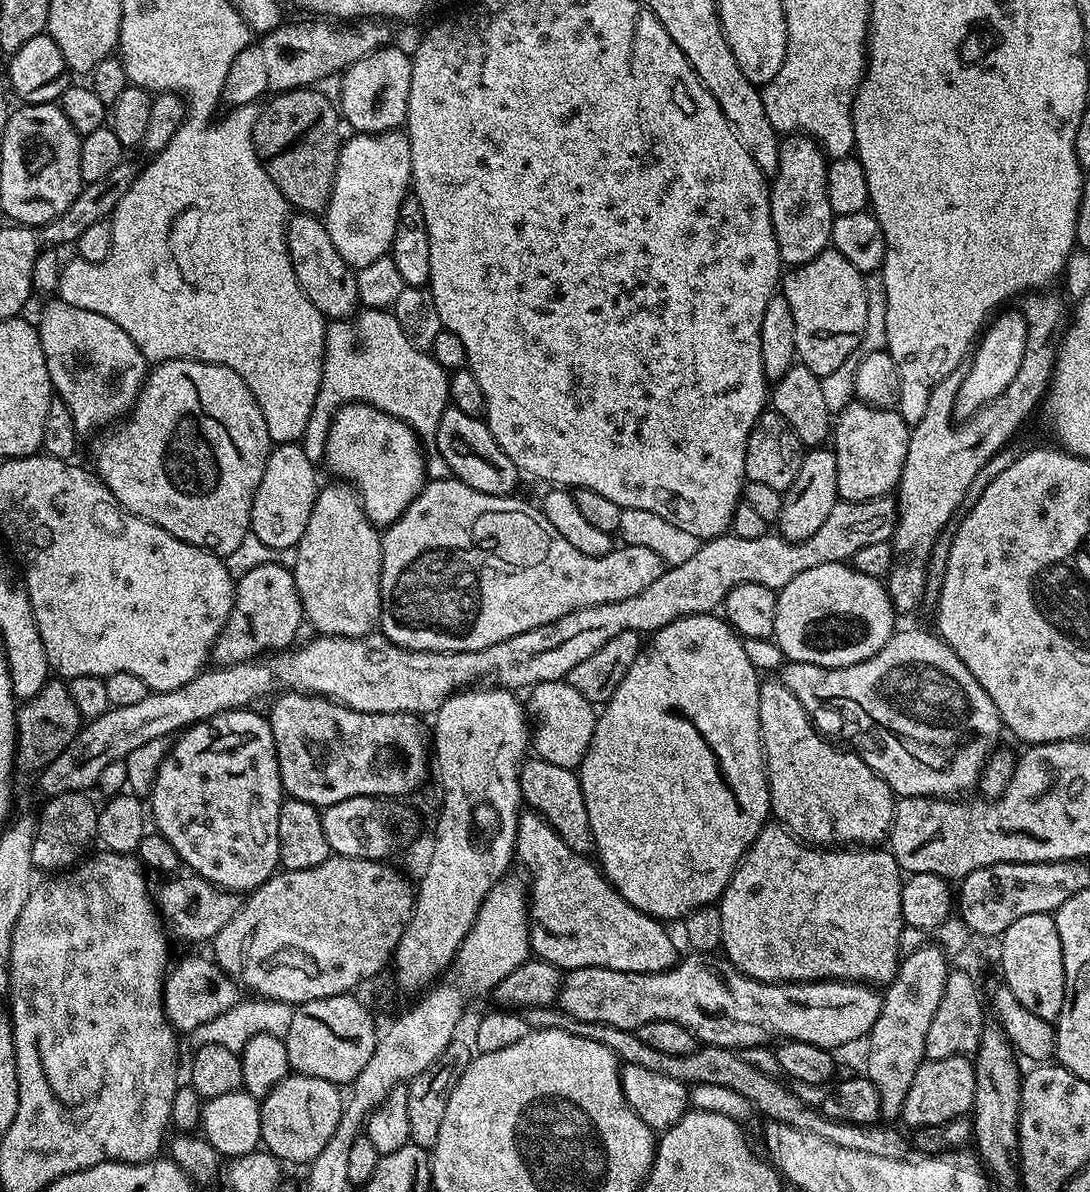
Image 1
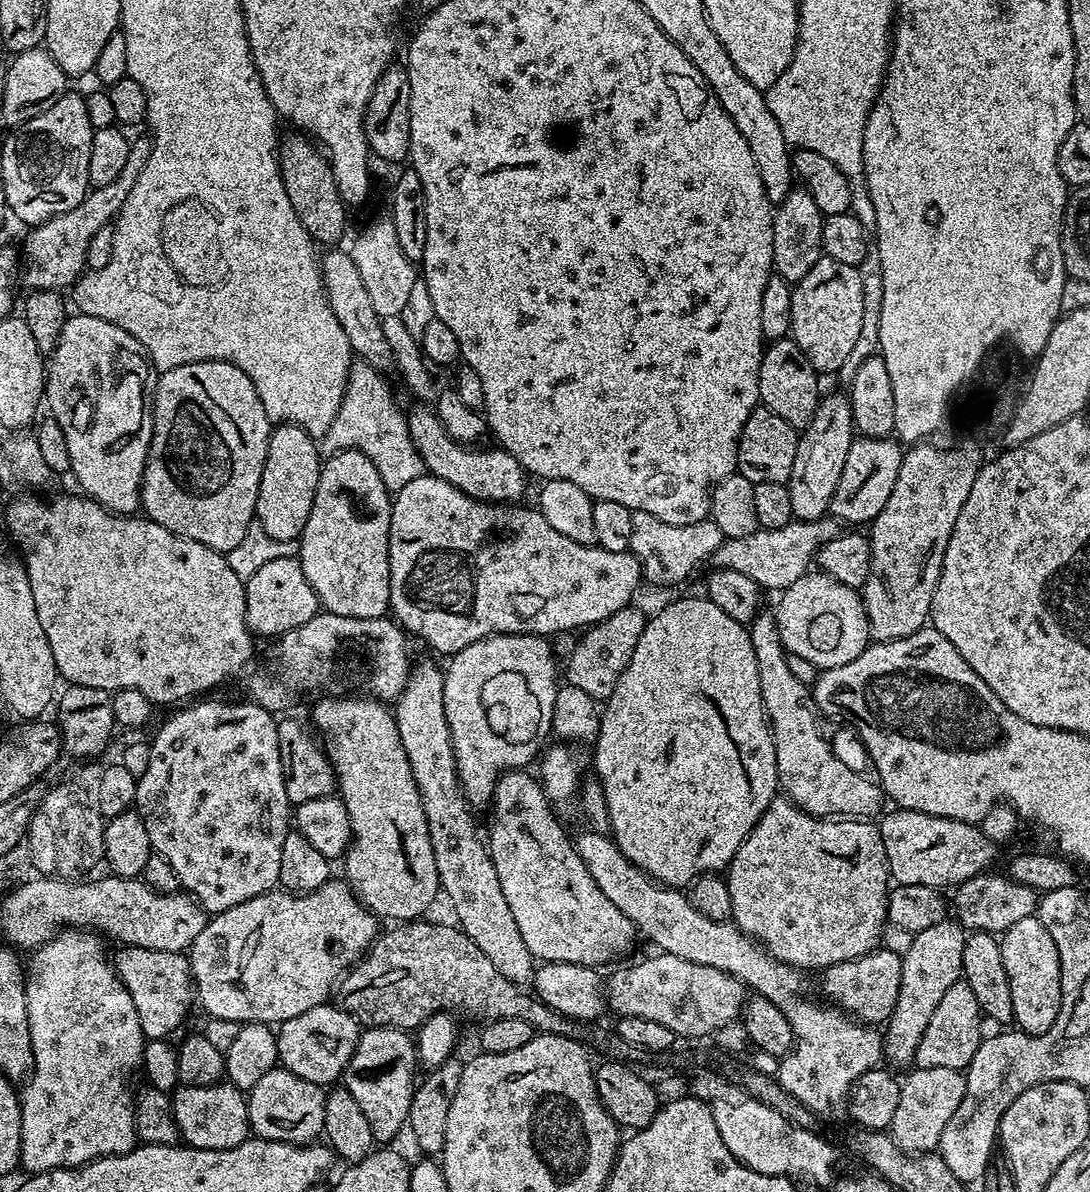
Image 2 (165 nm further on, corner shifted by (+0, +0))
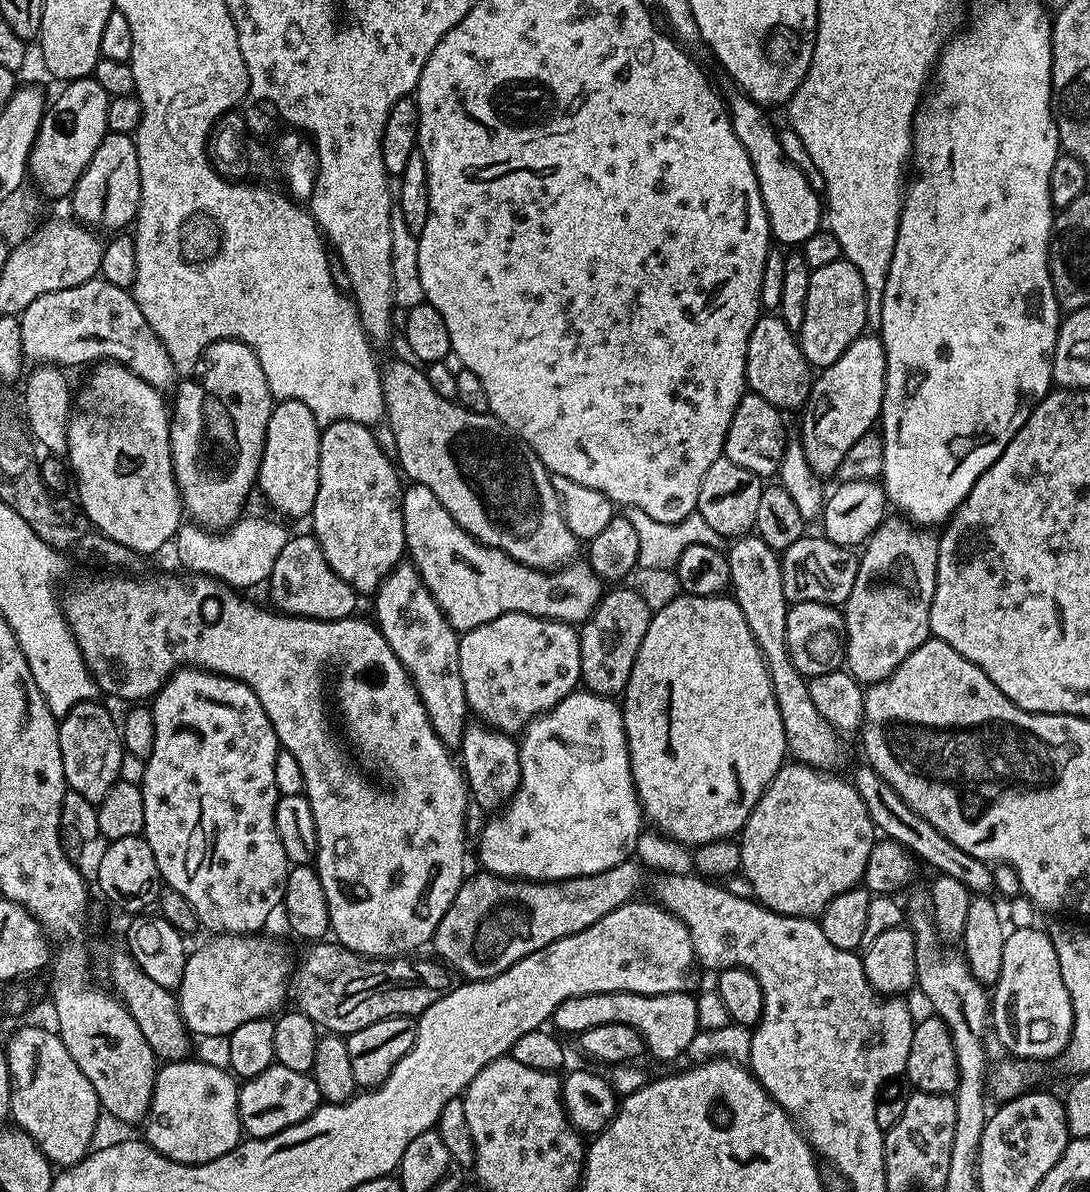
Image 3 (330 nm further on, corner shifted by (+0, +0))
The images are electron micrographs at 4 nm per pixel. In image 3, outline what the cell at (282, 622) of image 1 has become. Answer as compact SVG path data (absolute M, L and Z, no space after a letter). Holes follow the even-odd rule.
M311 534L293 535L282 547L269 574L266 588L272 591L272 600L281 613L289 616L310 616L313 620L346 620L353 615L358 594L326 562L322 546Z

